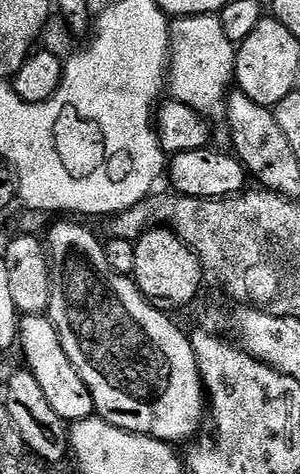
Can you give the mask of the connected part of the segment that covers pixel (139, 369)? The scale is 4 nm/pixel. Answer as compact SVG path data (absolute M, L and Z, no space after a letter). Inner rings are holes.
M77 221L55 222L58 223L55 226L53 223L44 234L50 263L48 317L60 336L68 360L76 372L80 372L80 380L88 384L88 392L92 392L95 415L116 428L133 434L147 434L149 438L159 438L162 442L179 444L193 439L198 417L204 414L204 387L187 331L182 331L165 314L165 309L144 297L133 277L117 274L108 268L100 238L77 226L74 223Z

